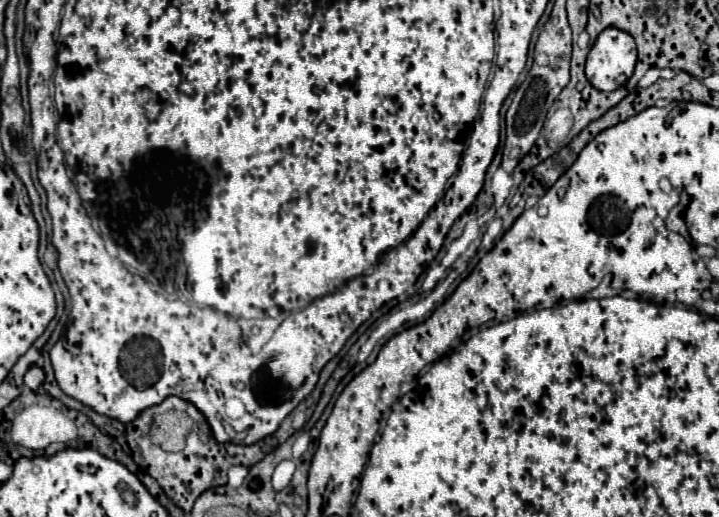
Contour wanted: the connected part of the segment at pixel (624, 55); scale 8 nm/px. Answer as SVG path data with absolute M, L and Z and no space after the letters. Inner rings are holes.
M609 27L593 43L585 75L599 91L619 89L631 75L637 63L637 47L629 33Z

